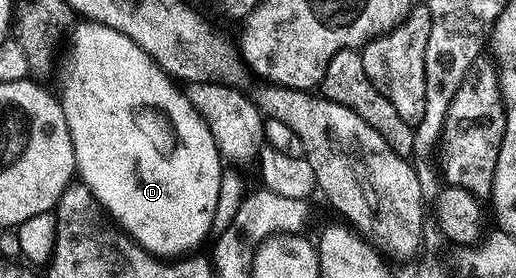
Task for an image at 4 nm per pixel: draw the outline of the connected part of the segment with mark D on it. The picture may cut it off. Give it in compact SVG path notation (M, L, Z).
M77 22L68 36L69 45L65 53L64 48L60 53L55 76L57 72L61 109L67 118L80 183L88 186L114 221L125 220L129 228L133 228L133 224L153 224L153 228L157 228L157 216L161 216L161 224L169 224L169 228L177 228L177 224L185 228L185 224L189 224L189 220L185 220L185 208L189 208L189 200L197 200L197 196L209 196L209 208L216 208L223 157L217 151L211 130L191 106L188 95L169 81L170 73L154 64L143 49L119 34L119 30Z

